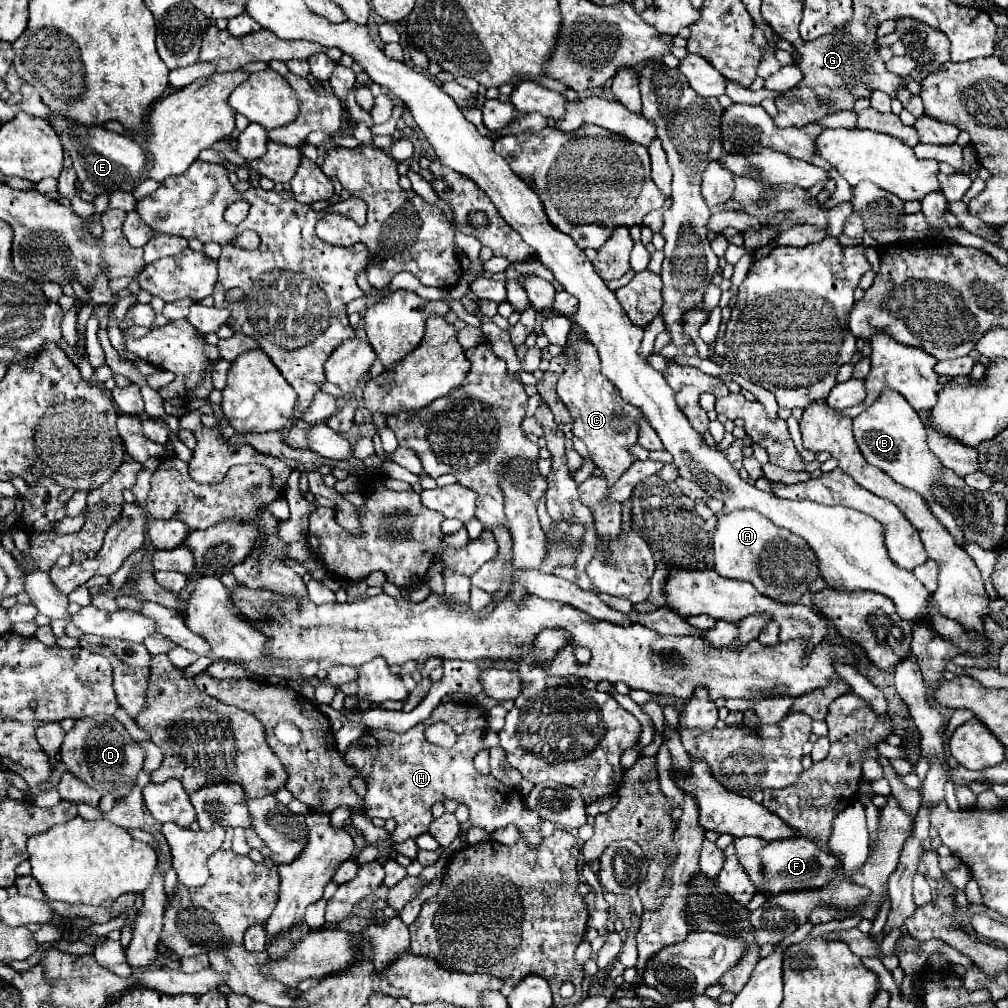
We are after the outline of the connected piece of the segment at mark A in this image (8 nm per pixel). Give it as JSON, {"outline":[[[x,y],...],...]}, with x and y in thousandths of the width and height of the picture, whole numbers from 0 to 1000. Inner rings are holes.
{"outline":[[[727,507],[725,511],[713,513],[713,519],[707,529],[707,551],[709,551],[709,566],[719,574],[733,574],[743,576],[755,590],[769,594],[773,598],[793,598],[795,592],[803,588],[803,580],[813,572],[811,566],[811,553],[803,545],[803,541],[787,531],[785,527],[767,521],[761,513],[753,511],[751,507]]]}

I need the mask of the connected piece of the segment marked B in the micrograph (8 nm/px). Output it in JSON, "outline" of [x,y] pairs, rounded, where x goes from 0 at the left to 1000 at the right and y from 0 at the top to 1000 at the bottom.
{"outline":[[[884,386],[876,388],[862,406],[846,416],[846,432],[856,453],[864,461],[872,463],[898,485],[912,489],[924,499],[932,499],[932,495],[926,491],[926,483],[932,481],[936,461],[920,443],[920,426],[910,408],[892,390]]]}

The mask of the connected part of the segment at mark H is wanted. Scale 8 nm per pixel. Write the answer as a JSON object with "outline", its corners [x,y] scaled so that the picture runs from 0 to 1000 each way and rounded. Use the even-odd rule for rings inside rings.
{"outline":[[[438,697],[428,707],[426,715],[412,719],[400,729],[390,729],[386,725],[376,723],[364,725],[342,747],[344,757],[350,757],[354,763],[368,769],[362,789],[362,809],[368,813],[392,813],[394,822],[388,826],[388,834],[398,836],[402,832],[412,832],[414,828],[426,822],[426,816],[430,813],[430,797],[451,793],[463,799],[469,820],[475,820],[483,826],[491,826],[495,822],[501,822],[503,818],[511,818],[525,840],[537,838],[537,813],[535,809],[531,809],[531,805],[519,801],[519,791],[515,789],[515,785],[511,785],[511,791],[501,789],[499,785],[495,785],[495,775],[491,771],[481,771],[469,761],[469,751],[479,743],[481,725],[481,705],[471,701],[469,697]],[[438,713],[441,713],[441,717],[445,717],[455,731],[455,737],[451,737],[447,743],[438,743],[422,735],[420,719],[428,719]],[[366,731],[372,733],[372,747],[366,747]]]}

